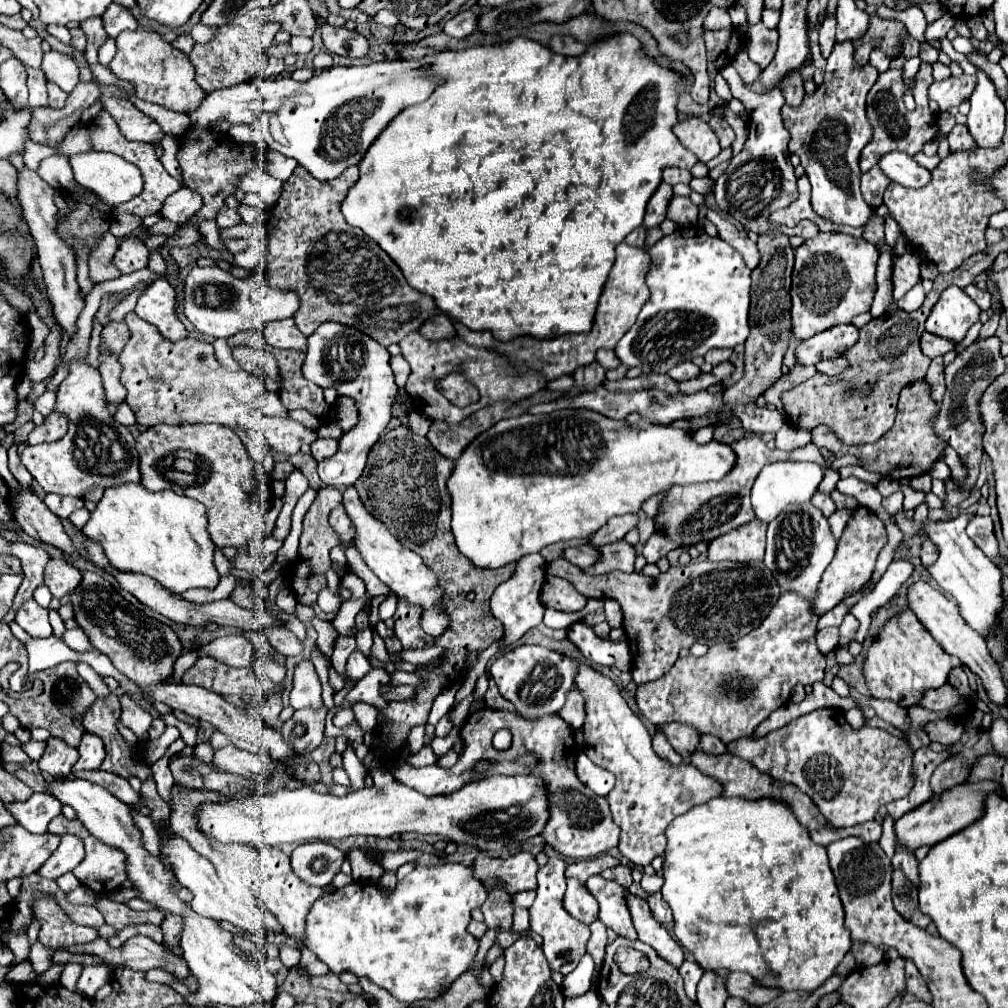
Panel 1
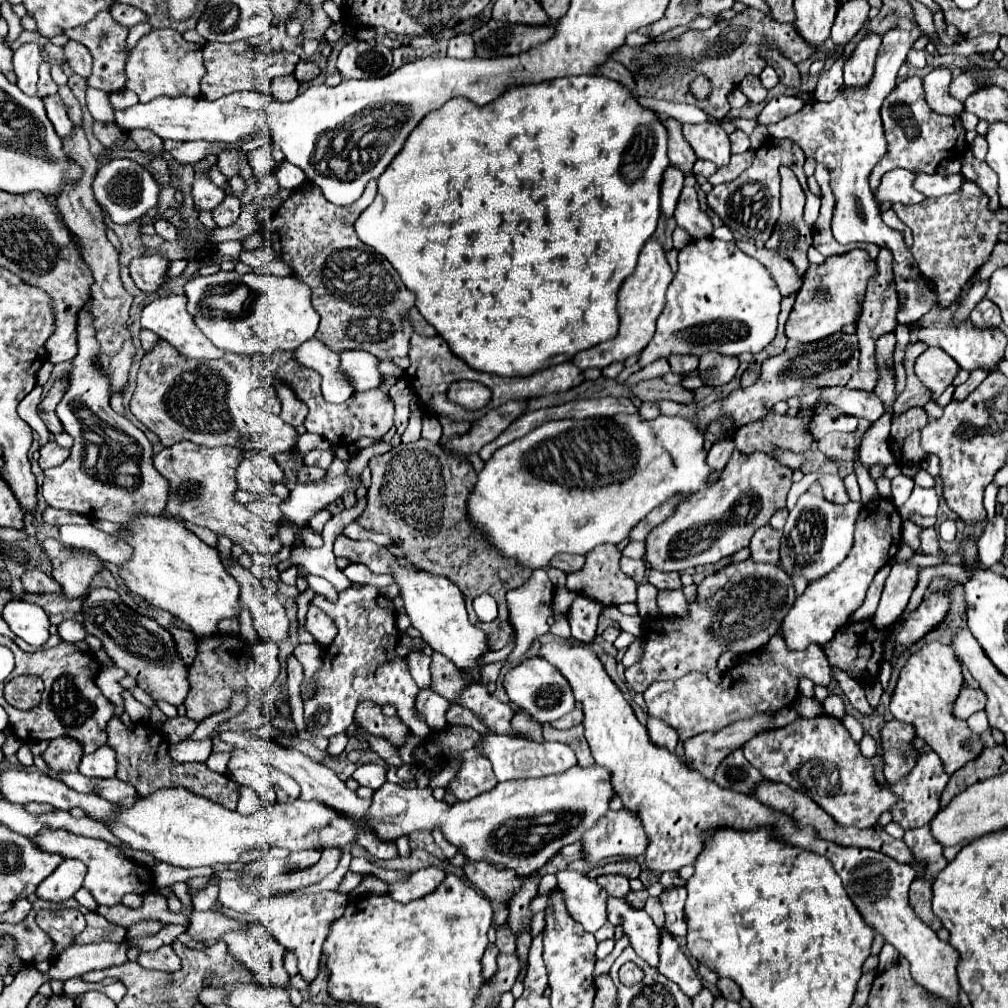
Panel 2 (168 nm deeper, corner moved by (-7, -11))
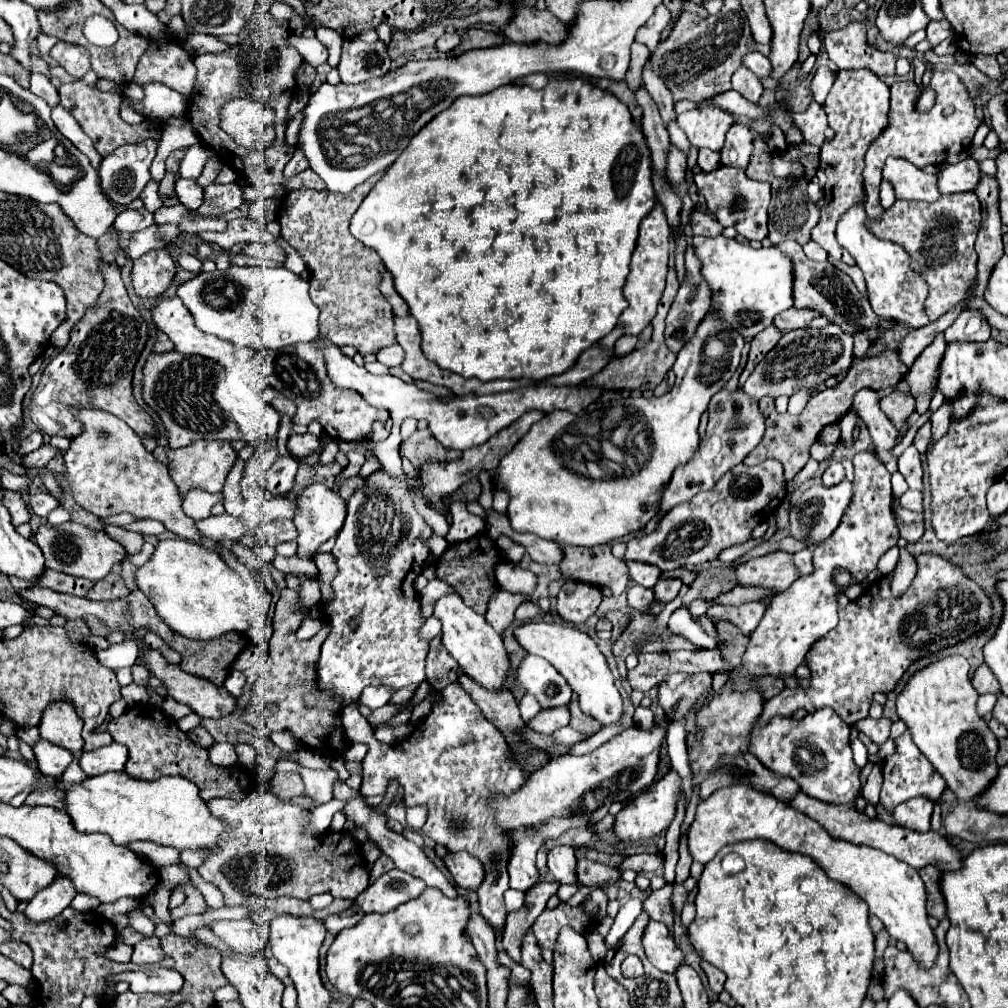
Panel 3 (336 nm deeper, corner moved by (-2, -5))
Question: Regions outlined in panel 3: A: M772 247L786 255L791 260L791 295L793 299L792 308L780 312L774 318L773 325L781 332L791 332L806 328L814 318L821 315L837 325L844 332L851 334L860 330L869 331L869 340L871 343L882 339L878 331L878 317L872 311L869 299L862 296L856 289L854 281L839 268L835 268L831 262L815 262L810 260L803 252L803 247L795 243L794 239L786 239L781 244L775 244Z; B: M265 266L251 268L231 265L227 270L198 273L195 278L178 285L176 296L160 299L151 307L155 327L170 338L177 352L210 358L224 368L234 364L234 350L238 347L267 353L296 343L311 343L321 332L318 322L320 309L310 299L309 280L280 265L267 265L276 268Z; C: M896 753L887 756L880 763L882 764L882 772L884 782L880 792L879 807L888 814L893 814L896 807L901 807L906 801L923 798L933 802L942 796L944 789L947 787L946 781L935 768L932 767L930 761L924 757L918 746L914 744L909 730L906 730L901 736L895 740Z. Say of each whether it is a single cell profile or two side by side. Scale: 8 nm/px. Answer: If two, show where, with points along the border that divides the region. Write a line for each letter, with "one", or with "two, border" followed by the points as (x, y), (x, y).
A: two, border (793, 306), (815, 308), (821, 314)
B: two, border (177, 294), (189, 311), (194, 324), (199, 329), (229, 341), (235, 348)
C: one

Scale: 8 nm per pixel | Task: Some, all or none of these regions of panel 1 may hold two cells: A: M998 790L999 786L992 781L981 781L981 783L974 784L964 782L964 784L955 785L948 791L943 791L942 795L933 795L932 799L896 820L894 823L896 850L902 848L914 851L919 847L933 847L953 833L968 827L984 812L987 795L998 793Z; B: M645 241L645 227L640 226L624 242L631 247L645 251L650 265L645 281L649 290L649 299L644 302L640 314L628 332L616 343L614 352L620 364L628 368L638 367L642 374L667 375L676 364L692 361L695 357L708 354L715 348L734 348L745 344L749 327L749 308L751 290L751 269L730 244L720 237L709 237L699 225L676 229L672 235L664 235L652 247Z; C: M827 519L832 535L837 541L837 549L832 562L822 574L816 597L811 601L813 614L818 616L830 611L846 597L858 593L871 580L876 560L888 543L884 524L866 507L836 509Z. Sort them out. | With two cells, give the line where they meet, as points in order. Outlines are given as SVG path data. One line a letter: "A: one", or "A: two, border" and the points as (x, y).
A: one
B: one
C: two, border (855, 509), (849, 516), (838, 541)

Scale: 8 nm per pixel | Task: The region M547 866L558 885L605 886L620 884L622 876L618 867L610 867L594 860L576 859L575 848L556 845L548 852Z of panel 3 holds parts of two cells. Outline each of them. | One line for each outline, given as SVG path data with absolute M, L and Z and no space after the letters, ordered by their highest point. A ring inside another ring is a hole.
M556 845L548 852L547 866L554 875L558 885L569 884L578 887L583 886L578 880L577 859L575 848L568 845Z
M577 860L577 874L580 884L584 886L605 886L610 889L610 884L620 884L622 876L618 867L610 867L594 860Z

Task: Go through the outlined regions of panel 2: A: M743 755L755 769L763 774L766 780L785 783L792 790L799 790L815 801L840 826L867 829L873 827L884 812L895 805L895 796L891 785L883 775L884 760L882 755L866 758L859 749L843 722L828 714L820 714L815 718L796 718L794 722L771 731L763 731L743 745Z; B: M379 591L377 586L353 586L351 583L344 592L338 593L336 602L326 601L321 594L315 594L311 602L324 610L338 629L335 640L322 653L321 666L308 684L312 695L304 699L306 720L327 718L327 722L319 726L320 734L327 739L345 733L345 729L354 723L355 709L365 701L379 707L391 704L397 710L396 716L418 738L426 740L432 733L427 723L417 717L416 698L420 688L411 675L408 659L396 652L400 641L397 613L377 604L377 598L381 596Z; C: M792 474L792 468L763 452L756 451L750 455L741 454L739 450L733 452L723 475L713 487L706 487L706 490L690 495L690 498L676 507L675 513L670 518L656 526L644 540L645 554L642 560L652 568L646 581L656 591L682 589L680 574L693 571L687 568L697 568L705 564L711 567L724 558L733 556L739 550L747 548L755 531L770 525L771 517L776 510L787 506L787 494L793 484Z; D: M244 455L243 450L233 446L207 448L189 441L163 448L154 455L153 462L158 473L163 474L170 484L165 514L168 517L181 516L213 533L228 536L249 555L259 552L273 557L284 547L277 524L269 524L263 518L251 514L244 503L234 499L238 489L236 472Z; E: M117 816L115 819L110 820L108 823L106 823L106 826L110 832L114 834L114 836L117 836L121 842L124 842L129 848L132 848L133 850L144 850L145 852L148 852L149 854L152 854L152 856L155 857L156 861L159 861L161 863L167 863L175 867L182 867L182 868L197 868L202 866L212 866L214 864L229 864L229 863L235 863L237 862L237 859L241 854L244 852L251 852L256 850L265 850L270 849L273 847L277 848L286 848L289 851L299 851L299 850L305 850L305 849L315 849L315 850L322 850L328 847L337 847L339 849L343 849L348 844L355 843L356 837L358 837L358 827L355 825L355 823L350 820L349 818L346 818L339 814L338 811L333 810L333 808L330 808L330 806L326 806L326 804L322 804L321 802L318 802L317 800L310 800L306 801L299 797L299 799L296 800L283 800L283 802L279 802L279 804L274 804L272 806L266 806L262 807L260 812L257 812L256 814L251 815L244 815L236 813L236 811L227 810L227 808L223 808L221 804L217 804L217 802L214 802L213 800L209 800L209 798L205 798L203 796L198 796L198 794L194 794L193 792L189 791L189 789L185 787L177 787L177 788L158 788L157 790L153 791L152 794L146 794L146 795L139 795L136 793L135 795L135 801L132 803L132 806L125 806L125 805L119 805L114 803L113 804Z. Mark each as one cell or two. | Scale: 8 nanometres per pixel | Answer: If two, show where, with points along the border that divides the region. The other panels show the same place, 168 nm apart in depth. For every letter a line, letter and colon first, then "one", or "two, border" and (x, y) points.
A: one
B: one
C: two, border (652, 569), (677, 571), (680, 573)
D: one
E: one

